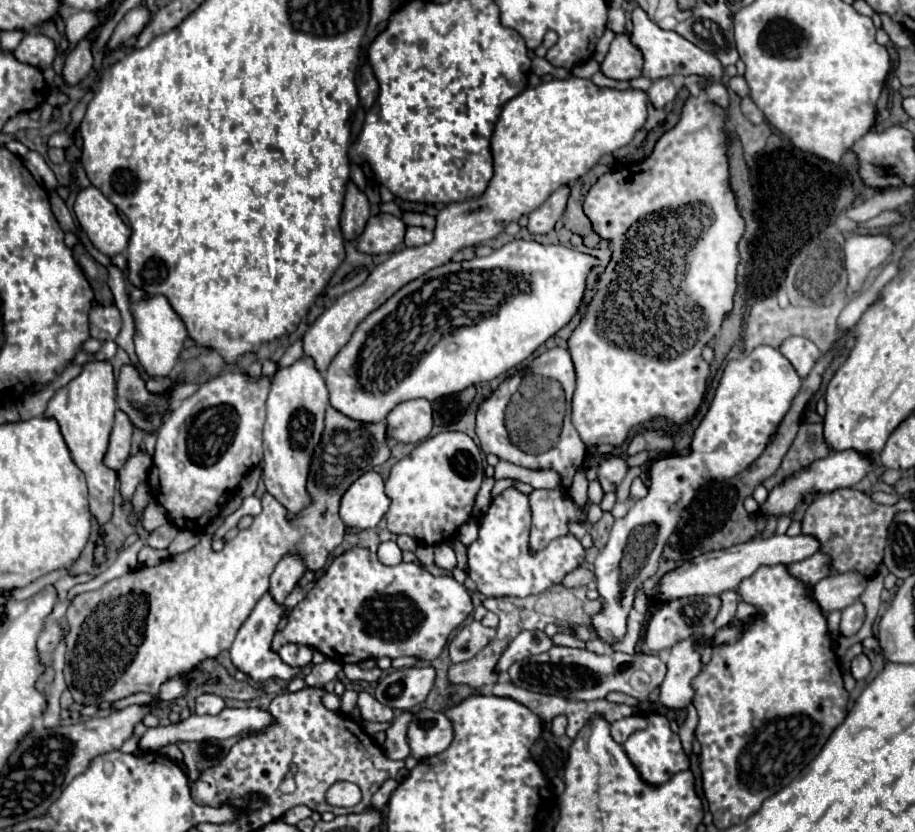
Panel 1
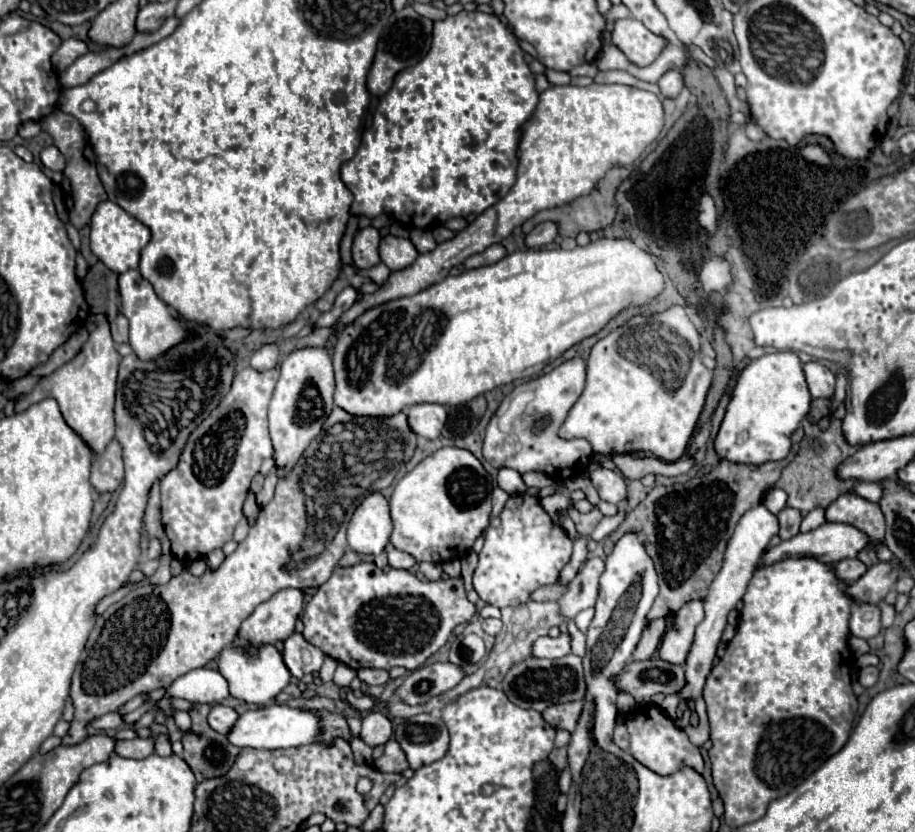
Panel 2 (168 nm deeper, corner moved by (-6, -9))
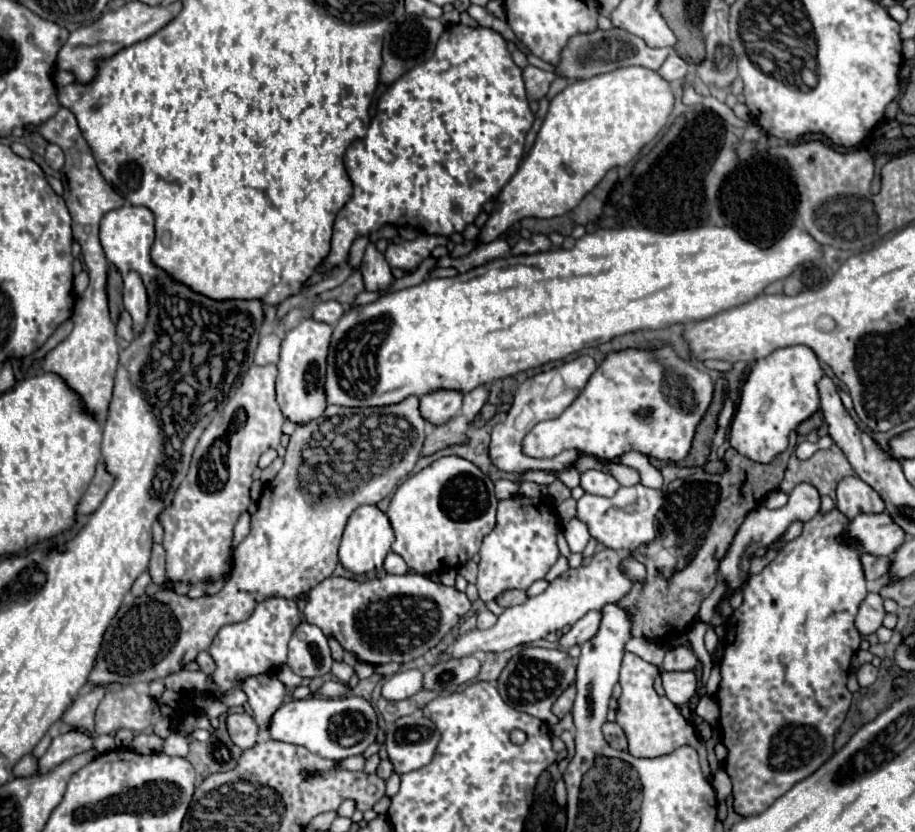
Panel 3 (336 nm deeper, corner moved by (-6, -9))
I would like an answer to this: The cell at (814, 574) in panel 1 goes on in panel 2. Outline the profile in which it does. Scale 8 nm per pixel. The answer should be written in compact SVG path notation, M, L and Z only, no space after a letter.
M842 559L834 565L834 575L844 585L850 585L852 581L856 581L864 571L866 571L866 565L860 563L858 559Z

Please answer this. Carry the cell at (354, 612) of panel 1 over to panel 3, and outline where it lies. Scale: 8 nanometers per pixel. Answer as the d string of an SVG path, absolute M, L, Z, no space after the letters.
M406 573L406 575L386 575L384 579L374 579L364 583L344 577L328 577L308 593L304 615L308 623L320 627L328 637L334 635L340 641L340 645L352 651L360 661L366 661L370 665L380 665L390 661L408 663L416 657L422 657L428 649L436 647L444 639L444 635L454 625L458 625L468 611L470 611L470 599L466 597L466 593L458 591L456 587L446 587L442 583L436 583L424 575Z

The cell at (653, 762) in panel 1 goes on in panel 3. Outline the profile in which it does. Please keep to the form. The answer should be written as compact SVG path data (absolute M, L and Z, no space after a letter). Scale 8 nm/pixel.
M630 651L624 653L622 667L620 667L620 681L618 681L620 687L622 687L622 695L618 699L616 723L624 729L624 733L628 737L630 753L634 757L650 757L652 759L652 757L668 755L682 745L690 745L698 751L702 771L706 775L706 779L710 779L712 773L710 773L710 767L708 767L704 741L700 741L694 727L682 717L678 707L674 703L670 703L670 699L666 699L666 697L662 697L654 691L654 679L656 679L658 673L660 673L660 669L656 665L640 659L638 655L634 655Z

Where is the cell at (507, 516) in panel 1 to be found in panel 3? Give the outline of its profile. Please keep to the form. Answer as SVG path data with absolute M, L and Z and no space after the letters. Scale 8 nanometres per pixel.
M516 495L498 503L496 519L494 531L484 537L480 549L476 587L482 601L492 601L508 589L528 589L534 581L542 579L560 557L556 545L558 519L552 505Z

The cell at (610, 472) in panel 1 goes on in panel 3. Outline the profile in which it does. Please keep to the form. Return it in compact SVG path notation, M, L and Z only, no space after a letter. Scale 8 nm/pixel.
M584 471L582 473L582 489L590 495L602 495L612 497L618 491L620 483L604 471Z

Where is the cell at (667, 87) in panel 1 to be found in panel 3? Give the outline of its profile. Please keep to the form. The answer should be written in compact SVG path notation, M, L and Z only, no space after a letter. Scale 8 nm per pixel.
M674 53L674 55L668 55L668 57L666 57L666 61L664 61L662 67L658 69L658 73L660 73L666 81L678 81L678 79L682 79L682 77L688 73L688 69L690 69L690 65L688 65L682 57L678 57L678 55Z

